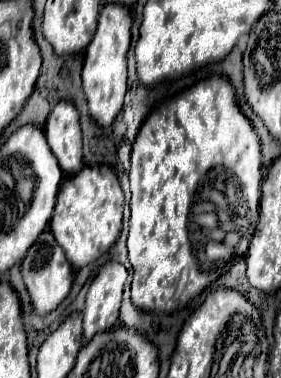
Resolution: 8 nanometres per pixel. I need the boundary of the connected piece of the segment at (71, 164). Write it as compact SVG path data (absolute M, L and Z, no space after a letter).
M59 100L45 122L45 138L65 174L75 174L83 166L79 112L69 100Z

